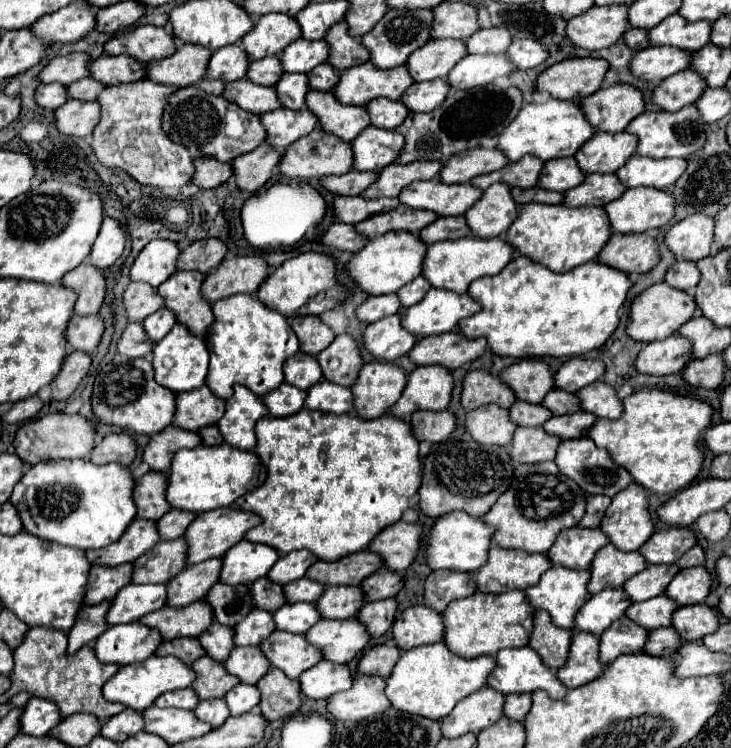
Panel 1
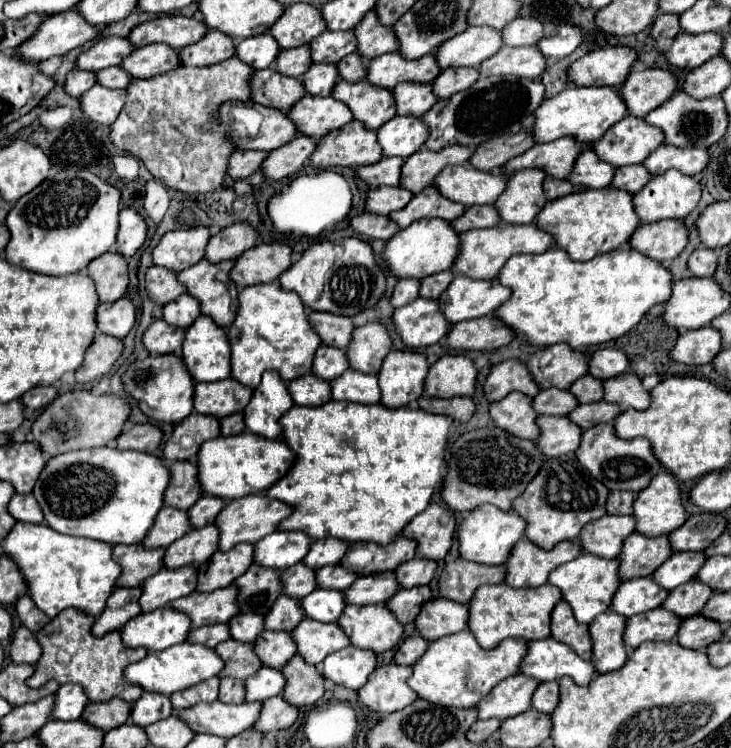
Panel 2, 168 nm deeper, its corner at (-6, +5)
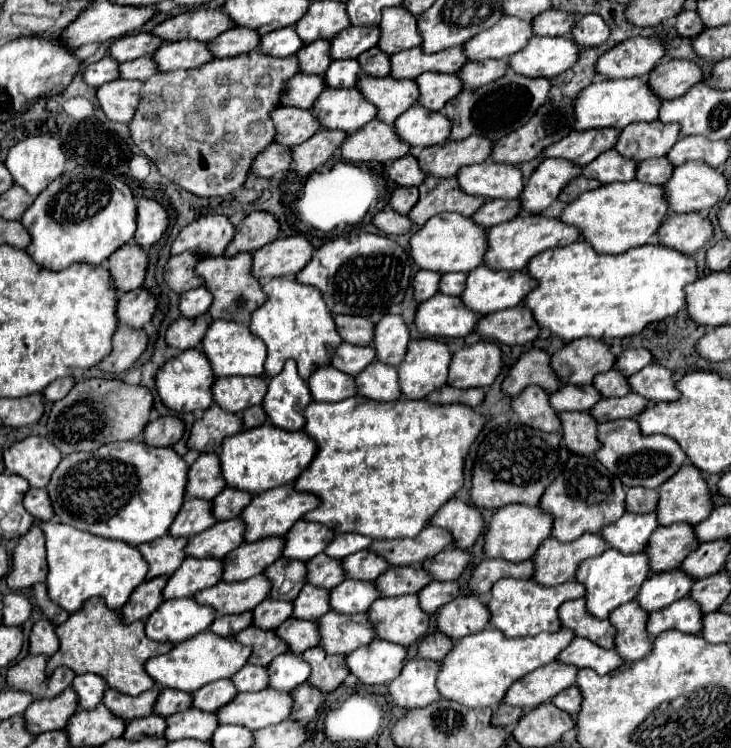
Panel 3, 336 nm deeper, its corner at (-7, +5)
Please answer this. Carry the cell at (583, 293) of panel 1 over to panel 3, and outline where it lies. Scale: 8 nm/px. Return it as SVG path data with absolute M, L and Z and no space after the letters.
M585 240L545 250L529 262L527 270L537 280L537 288L523 304L531 308L541 328L565 342L583 336L603 340L639 334L649 322L675 316L685 306L685 286L699 278L695 260L679 250L645 244L613 256L597 254Z

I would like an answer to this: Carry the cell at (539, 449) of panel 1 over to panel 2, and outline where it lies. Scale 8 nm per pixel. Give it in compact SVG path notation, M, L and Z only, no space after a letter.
M540 416L538 428L540 436L536 438L536 446L540 446L544 456L570 454L580 444L582 430L566 416Z

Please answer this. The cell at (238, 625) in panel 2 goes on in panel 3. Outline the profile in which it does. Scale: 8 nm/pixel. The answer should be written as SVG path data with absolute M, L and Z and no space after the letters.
M267 598L253 610L253 624L263 630L271 630L277 628L281 622L285 622L291 614L293 614L293 602Z

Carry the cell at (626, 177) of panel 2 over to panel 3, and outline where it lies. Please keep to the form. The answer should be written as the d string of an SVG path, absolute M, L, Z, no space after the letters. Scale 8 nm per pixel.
M651 158L639 164L637 180L647 184L665 184L673 174L673 164L667 158Z

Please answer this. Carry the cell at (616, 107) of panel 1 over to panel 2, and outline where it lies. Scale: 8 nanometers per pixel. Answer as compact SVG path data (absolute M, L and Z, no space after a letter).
M648 68L642 72L632 72L620 86L620 96L628 106L632 116L644 118L648 112L666 102L676 90L676 78L668 70Z

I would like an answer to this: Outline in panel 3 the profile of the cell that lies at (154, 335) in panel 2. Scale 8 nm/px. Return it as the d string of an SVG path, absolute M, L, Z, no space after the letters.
M197 316L193 320L179 318L167 330L167 344L177 350L197 348L201 346L201 338L205 336L207 328L209 328L209 320L205 316Z

